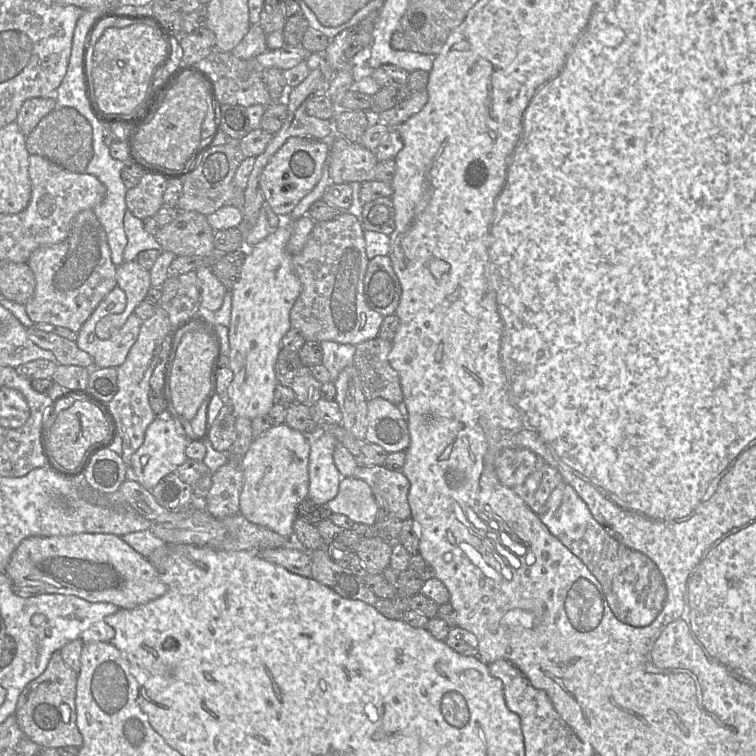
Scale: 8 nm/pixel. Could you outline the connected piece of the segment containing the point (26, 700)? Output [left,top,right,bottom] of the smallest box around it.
[16,651,83,748]

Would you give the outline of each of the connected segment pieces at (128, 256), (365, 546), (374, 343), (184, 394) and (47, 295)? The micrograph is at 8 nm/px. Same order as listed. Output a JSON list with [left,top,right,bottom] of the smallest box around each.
[[123,210,163,262],[354,536,392,575],[354,337,404,405],[170,329,218,420],[25,209,117,333]]

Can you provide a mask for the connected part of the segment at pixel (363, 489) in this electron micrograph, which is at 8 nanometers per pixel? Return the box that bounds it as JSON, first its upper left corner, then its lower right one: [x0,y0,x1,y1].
[324,477,379,525]

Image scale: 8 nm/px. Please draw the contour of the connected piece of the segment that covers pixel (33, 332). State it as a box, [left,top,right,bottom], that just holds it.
[27,327,93,369]

